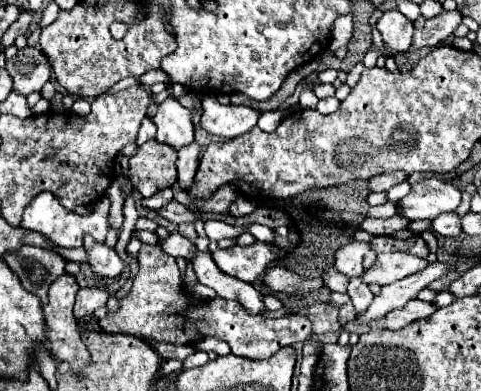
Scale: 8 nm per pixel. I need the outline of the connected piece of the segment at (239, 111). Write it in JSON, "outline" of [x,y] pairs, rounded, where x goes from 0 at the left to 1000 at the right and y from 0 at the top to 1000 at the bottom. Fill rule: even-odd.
{"outline":[[[428,243],[420,253],[420,330],[457,355],[486,355],[532,325],[541,289],[507,269],[457,269],[449,248]]]}

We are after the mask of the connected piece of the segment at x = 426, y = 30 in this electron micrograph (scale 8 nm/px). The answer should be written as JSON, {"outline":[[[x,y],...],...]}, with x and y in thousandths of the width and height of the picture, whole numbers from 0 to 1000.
{"outline":[[[919,28],[915,38],[886,54],[877,74],[861,79],[857,125],[865,120],[911,120],[915,110],[931,105],[944,74],[960,59],[960,33],[948,28]]]}

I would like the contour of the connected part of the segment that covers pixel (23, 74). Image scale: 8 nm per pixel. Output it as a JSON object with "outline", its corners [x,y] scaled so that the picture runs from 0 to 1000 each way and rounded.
{"outline":[[[71,120],[42,125],[29,151],[12,156],[12,182],[29,207],[29,228],[46,243],[83,233],[104,202],[104,161],[96,141]]]}

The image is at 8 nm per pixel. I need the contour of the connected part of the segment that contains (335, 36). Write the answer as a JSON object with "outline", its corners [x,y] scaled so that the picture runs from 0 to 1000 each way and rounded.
{"outline":[[[732,33],[723,38],[707,38],[694,54],[694,74],[686,90],[686,130],[699,130],[703,120],[719,120],[728,95],[732,95]]]}

